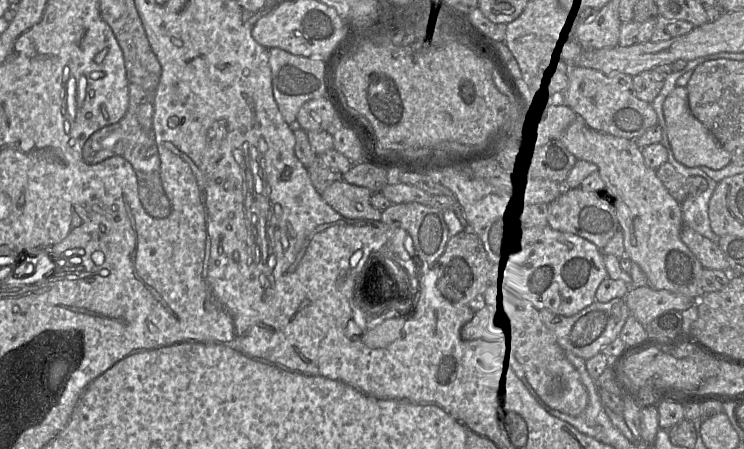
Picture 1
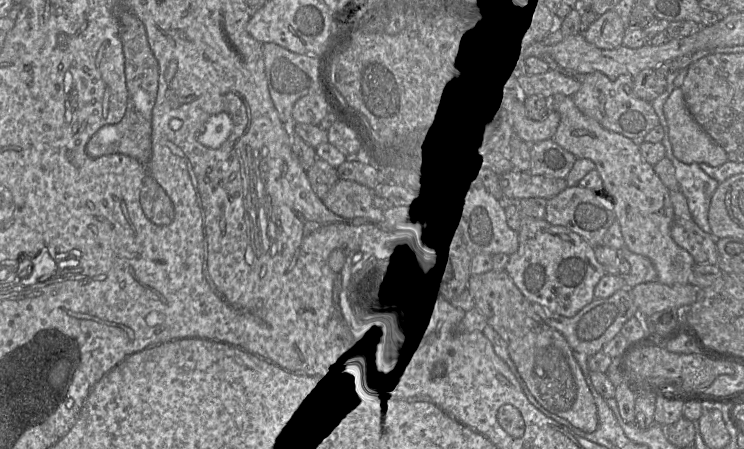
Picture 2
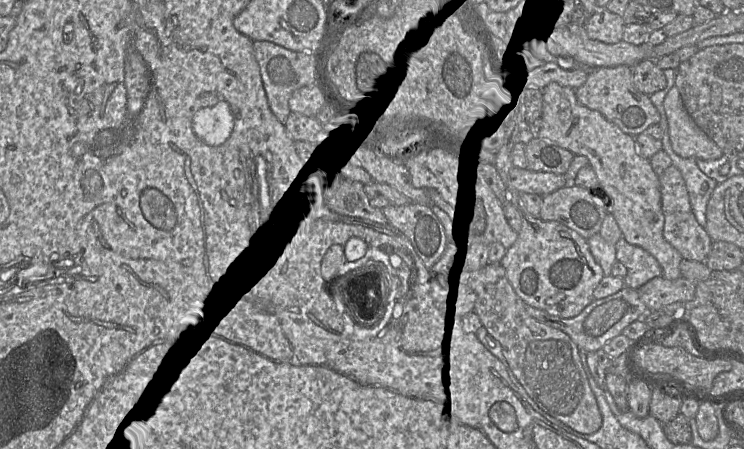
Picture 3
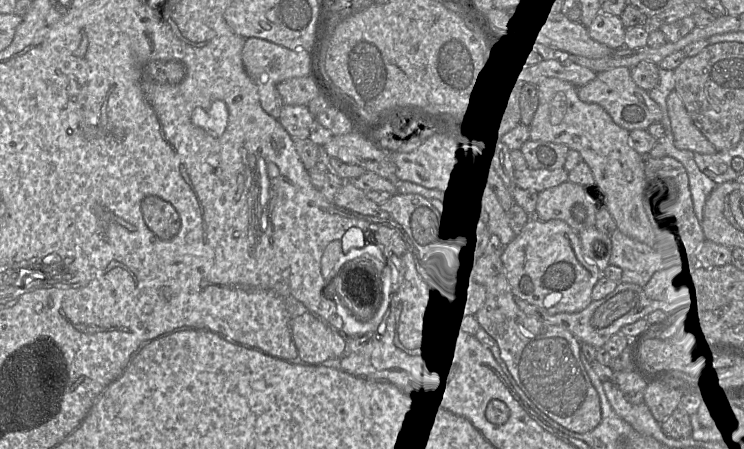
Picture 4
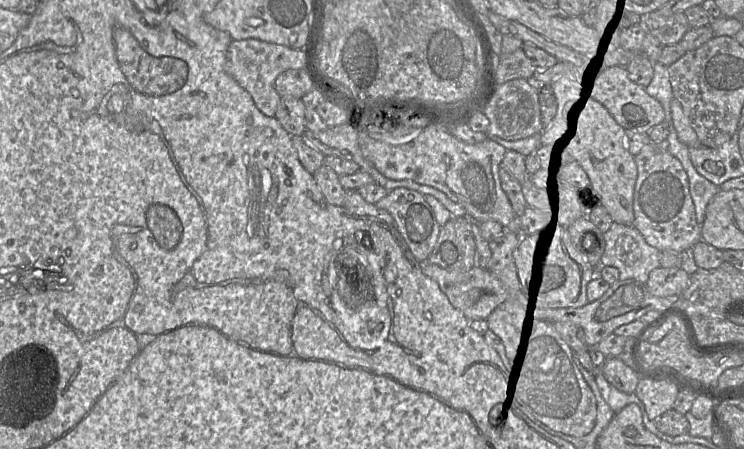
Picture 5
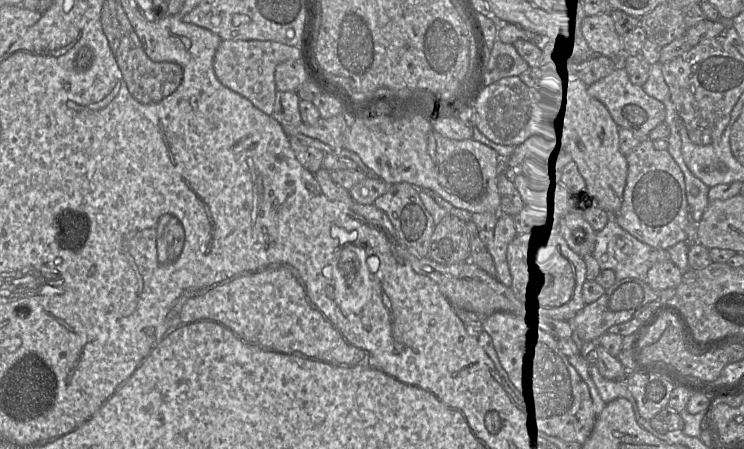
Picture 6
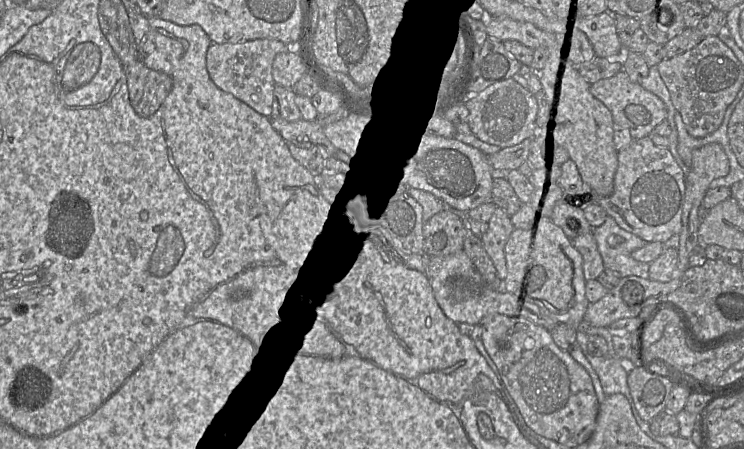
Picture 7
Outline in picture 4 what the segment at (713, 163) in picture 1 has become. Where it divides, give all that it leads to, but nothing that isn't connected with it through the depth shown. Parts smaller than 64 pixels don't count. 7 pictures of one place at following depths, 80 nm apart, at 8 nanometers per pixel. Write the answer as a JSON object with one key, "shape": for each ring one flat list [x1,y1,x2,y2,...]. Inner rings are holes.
{"shape":[[674,90,667,97,667,109,674,144,677,149,698,154,714,154,717,152,694,125,679,95]]}

